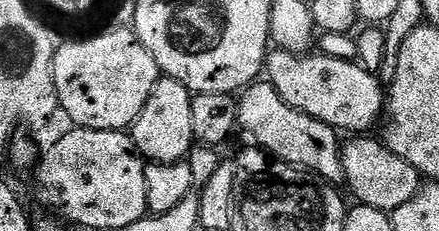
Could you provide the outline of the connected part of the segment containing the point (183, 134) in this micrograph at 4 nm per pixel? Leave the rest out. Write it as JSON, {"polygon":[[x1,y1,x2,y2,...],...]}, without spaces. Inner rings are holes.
{"polygon":[[158,78,151,96,147,100,143,112,133,121,131,137,138,154,150,163,179,162,188,159,189,152,194,148,191,132,191,100,193,95,179,80]]}

